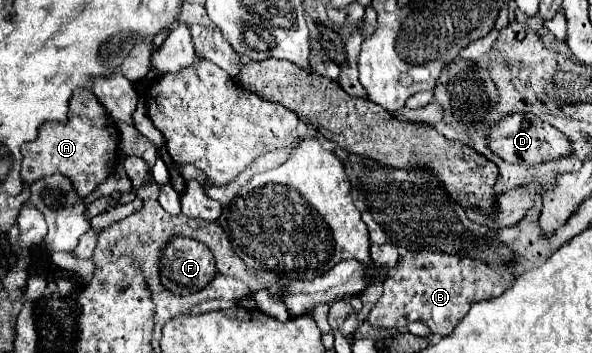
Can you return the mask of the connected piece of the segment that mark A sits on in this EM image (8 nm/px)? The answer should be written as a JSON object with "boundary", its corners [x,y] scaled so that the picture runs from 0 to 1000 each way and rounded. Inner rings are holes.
{"boundary":[[[133,255],[117,283],[117,346],[76,346],[66,363],[63,397],[39,414],[35,431],[35,510],[42,527],[86,493],[106,493],[123,516],[133,561],[144,561],[181,510],[191,470],[201,459],[201,363],[154,255]]]}

